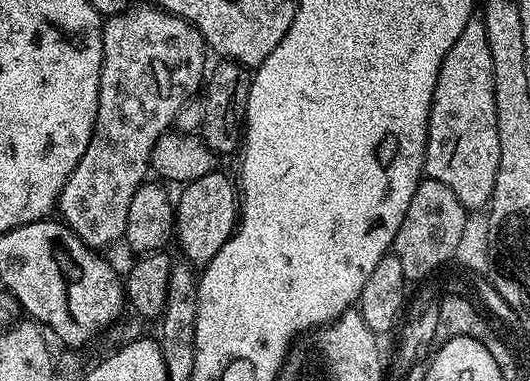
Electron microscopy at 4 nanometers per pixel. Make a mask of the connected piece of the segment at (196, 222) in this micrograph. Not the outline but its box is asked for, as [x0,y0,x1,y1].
[175,172,239,268]

